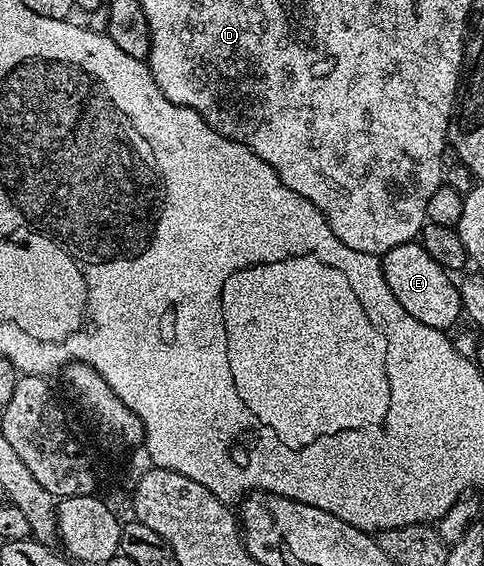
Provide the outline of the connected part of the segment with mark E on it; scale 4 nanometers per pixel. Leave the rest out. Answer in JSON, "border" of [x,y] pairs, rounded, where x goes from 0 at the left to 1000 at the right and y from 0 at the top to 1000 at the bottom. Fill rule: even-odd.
{"border":[[[864,424],[812,436],[812,443],[791,449],[787,459],[795,500],[804,500],[804,514],[812,514],[820,535],[829,535],[853,564],[878,571],[878,578],[930,583],[930,574],[957,553],[948,507],[938,495],[932,498],[934,484],[911,473]]]}

